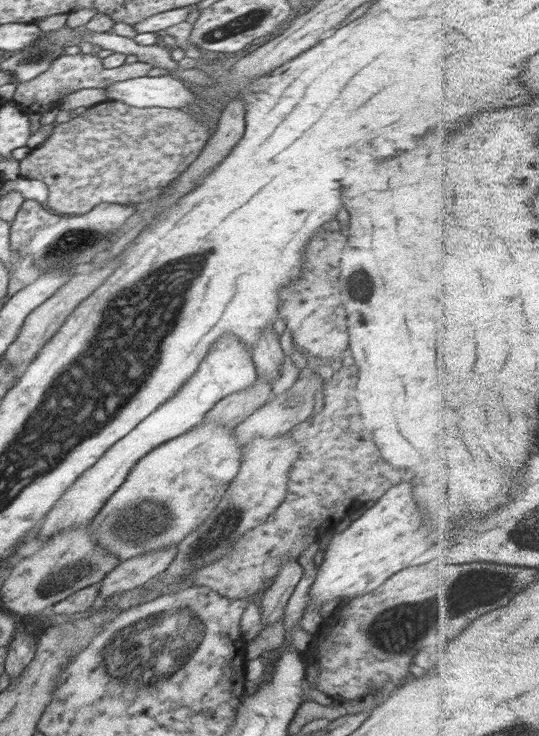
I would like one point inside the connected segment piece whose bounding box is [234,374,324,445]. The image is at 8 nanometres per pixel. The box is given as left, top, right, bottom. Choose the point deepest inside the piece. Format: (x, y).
(277, 416)

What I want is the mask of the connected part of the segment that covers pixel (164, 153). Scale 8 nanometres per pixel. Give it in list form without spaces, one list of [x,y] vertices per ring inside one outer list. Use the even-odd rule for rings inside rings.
[[[118,100],[96,102],[94,106],[88,107],[81,115],[74,116],[68,122],[58,123],[53,127],[51,135],[41,144],[40,148],[31,149],[28,155],[19,161],[19,176],[40,180],[47,184],[50,193],[47,199],[48,208],[52,208],[53,213],[59,214],[81,214],[87,213],[91,208],[96,208],[97,204],[121,204],[128,203],[140,204],[146,206],[153,200],[158,199],[170,184],[178,178],[198,157],[201,149],[212,136],[212,129],[206,125],[207,119],[202,116],[195,116],[192,112],[180,111],[180,109],[164,107],[136,108],[128,106]]]

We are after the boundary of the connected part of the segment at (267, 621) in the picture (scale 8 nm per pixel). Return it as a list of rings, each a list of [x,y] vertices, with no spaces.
[[[295,560],[282,564],[270,587],[260,595],[261,624],[267,627],[278,622],[285,612],[285,606],[303,577],[303,567]]]

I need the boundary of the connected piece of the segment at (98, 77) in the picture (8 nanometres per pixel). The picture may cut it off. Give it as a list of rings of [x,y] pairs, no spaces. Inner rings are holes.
[[[97,50],[91,54],[62,55],[34,80],[24,82],[24,84],[17,84],[14,95],[7,103],[13,107],[18,107],[26,114],[42,114],[52,108],[58,109],[61,98],[72,92],[87,88],[106,89],[114,82],[146,76],[151,68],[153,66],[150,63],[144,63],[140,60],[131,64],[124,63],[116,68],[106,68],[103,65],[102,58],[97,56]]]

